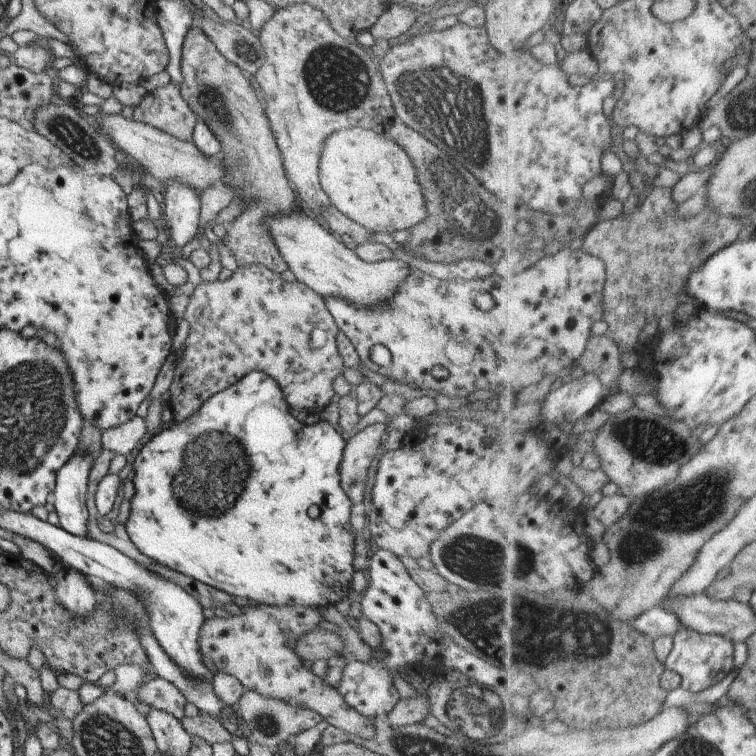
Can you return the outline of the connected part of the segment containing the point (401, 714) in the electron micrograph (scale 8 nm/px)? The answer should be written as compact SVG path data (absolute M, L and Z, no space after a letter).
M422 692L413 698L400 698L394 709L385 717L390 727L397 728L422 723L428 713L428 696Z

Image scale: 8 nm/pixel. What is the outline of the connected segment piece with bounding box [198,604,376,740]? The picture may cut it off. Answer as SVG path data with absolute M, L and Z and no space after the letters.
M260 605L246 607L241 616L231 615L228 618L207 619L199 636L199 649L204 658L215 663L219 672L234 676L247 691L255 691L261 696L270 699L279 699L286 703L304 704L307 709L318 712L322 719L348 735L355 735L362 740L372 739L376 735L374 718L363 716L347 706L336 689L328 686L322 678L315 676L310 670L303 667L303 662L295 654L295 640L319 626L320 617L318 608L302 607L297 605Z

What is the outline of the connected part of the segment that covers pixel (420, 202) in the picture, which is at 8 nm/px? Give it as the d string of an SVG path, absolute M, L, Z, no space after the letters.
M360 126L338 129L326 137L319 159L319 182L332 206L367 232L390 234L396 230L413 228L425 220L427 207L412 160L388 135L374 129Z

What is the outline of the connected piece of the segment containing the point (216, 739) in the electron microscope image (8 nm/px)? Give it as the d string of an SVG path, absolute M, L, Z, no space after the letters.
M201 712L196 718L185 717L181 721L181 726L190 734L190 737L204 740L211 746L215 743L231 742L233 736L224 725L215 717Z

